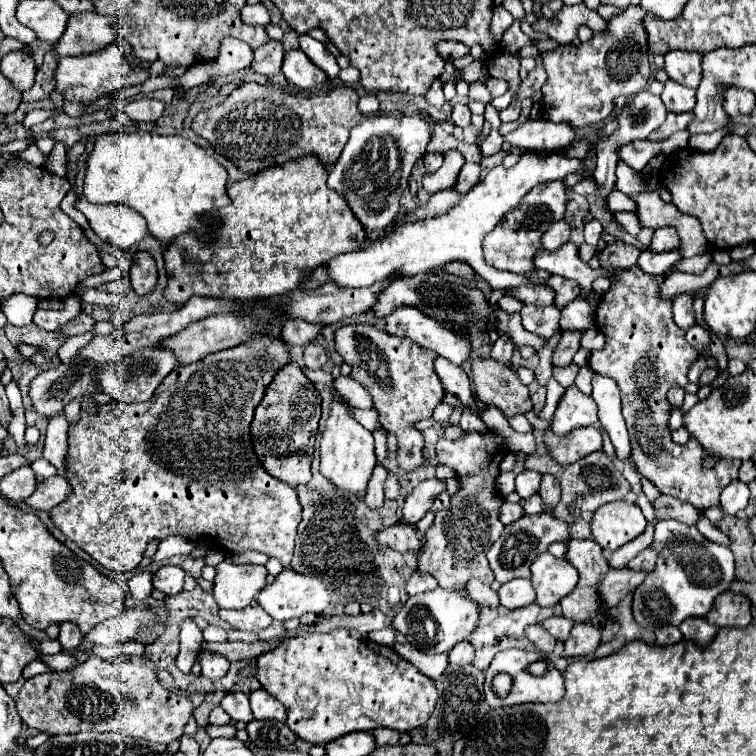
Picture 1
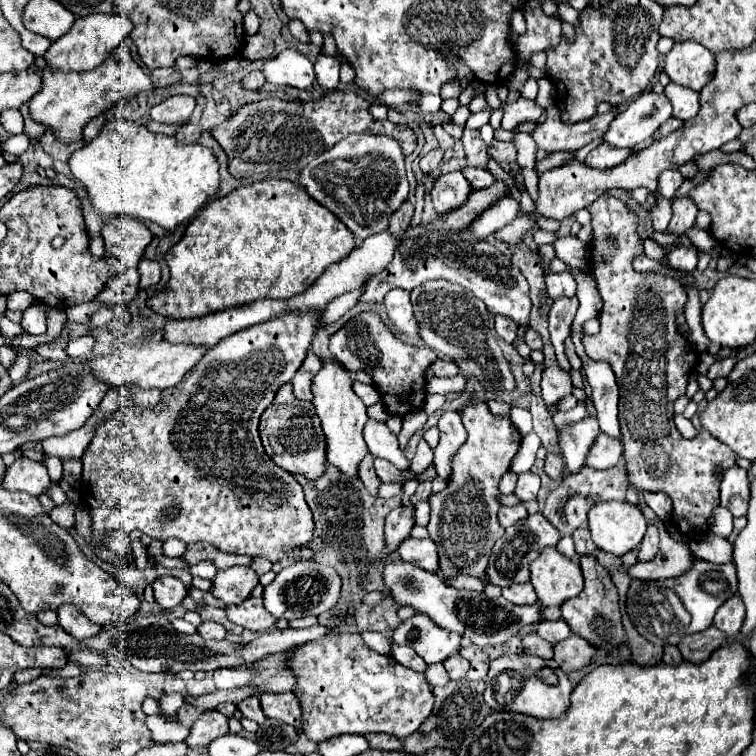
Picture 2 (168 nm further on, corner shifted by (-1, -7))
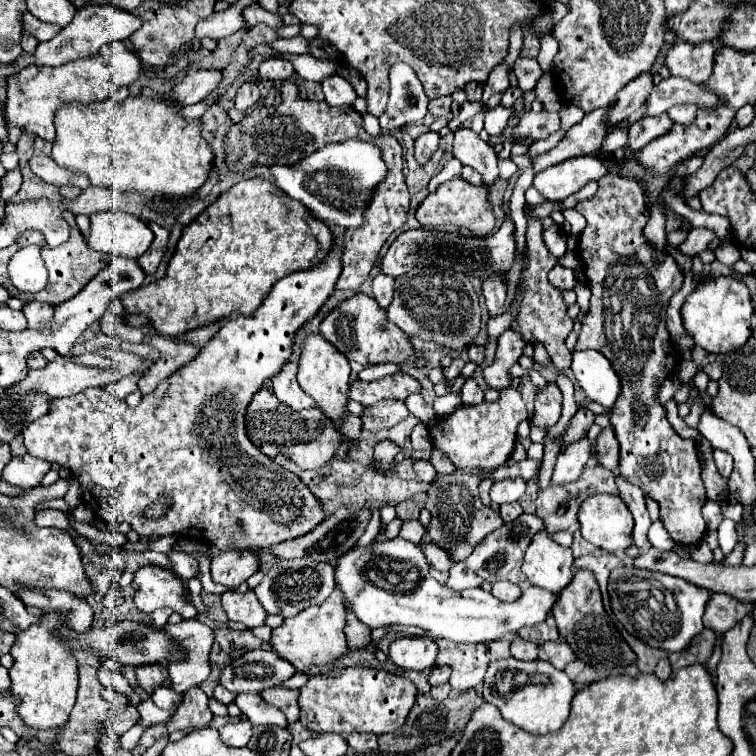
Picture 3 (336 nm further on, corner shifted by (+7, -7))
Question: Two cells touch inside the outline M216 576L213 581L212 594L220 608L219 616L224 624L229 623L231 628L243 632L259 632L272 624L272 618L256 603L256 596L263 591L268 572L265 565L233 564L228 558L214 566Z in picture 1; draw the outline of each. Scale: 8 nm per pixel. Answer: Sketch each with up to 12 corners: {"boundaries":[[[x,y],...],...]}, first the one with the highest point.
{"boundaries":[[[265,565],[214,566],[220,609],[242,610],[263,591]],[[256,602],[242,610],[220,609],[224,624],[259,632],[272,618]]]}

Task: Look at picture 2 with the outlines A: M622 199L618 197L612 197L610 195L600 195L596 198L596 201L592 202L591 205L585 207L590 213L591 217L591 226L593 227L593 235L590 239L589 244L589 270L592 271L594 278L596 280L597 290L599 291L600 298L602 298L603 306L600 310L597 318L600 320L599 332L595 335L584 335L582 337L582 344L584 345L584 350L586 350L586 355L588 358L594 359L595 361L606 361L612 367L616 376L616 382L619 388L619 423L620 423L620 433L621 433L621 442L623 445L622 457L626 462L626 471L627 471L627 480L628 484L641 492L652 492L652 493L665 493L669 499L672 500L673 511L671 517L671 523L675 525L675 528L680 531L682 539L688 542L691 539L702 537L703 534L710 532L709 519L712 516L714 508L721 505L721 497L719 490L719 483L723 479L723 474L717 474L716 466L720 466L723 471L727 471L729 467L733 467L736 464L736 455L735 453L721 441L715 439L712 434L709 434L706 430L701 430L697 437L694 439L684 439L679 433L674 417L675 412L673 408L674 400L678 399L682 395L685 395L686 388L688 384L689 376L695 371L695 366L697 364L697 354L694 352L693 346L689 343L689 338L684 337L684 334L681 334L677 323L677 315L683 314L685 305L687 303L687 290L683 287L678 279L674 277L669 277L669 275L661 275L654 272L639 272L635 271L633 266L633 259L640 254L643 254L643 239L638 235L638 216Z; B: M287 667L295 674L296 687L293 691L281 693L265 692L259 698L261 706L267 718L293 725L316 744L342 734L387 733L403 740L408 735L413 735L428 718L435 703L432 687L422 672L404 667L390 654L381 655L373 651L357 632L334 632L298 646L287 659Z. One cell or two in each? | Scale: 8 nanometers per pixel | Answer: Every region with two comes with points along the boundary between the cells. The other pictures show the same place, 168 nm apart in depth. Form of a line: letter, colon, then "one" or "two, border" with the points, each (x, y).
A: one
B: two, border (293, 691), (300, 703), (301, 729)

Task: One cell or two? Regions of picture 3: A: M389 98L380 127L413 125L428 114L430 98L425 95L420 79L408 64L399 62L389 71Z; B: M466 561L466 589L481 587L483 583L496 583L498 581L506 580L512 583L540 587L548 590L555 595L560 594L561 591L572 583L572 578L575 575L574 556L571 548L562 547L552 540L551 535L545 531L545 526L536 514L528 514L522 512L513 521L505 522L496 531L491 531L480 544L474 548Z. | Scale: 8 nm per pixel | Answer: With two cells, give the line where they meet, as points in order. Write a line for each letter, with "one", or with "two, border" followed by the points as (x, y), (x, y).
A: one
B: two, border (544, 531), (540, 530), (525, 549), (521, 571), (525, 577), (526, 584)

